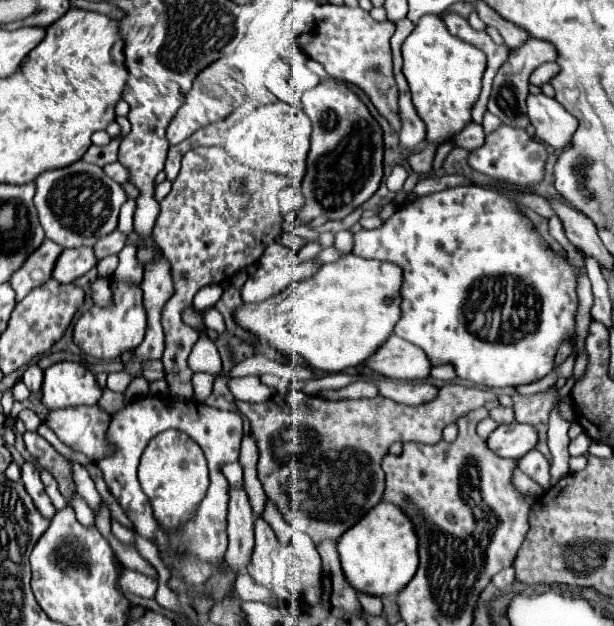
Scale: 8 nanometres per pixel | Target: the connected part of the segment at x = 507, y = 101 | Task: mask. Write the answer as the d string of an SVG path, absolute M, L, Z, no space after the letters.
M530 37L522 47L512 49L512 55L508 59L508 63L504 63L498 71L498 75L494 77L494 85L492 85L492 93L490 93L490 101L488 101L488 111L492 115L496 115L504 125L512 125L518 129L526 129L530 125L530 119L526 115L526 97L528 97L528 75L542 63L548 61L556 61L556 47L552 47L552 43L542 41L542 39L534 39Z

